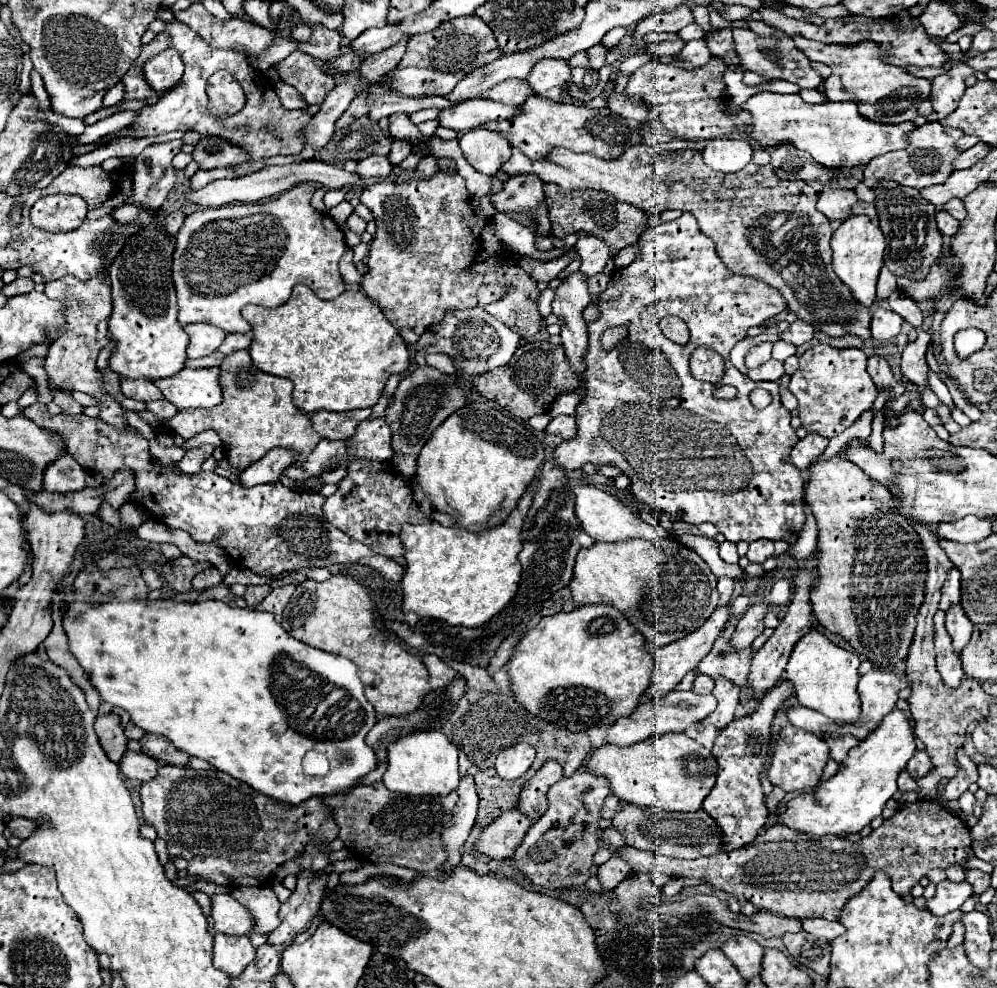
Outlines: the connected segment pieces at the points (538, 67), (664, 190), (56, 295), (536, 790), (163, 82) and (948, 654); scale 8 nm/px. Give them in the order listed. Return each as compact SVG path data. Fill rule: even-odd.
M545 58L545 60L539 60L531 68L527 82L537 96L559 102L559 96L565 90L565 84L569 82L569 78L571 78L571 68L567 66L565 60L555 60L555 58L547 60Z
M641 144L613 162L571 150L553 150L545 160L531 160L513 148L503 170L509 176L537 174L543 182L559 184L565 190L603 190L619 202L633 204L647 214L661 214L665 210L691 212L697 218L699 230L715 242L717 254L729 270L759 278L777 288L785 296L789 310L801 320L811 322L829 336L855 334L865 340L871 336L869 308L851 298L849 288L845 288L831 268L829 240L833 230L829 220L817 212L818 194L811 187L802 190L803 196L799 198L803 200L807 196L807 204L797 204L797 198L793 198L789 202L793 210L783 210L789 206L773 210L773 202L753 202L753 164L737 174L721 174L713 172L703 162L701 152L695 150L665 152Z
M65 276L65 278L45 284L45 294L49 298L65 304L65 324L61 328L59 338L55 342L51 342L49 356L45 360L45 370L49 374L49 380L59 384L61 388L81 390L81 392L87 392L87 394L99 398L99 402L101 402L99 418L117 430L129 428L123 408L103 392L103 382L99 380L99 376L95 372L95 360L97 360L101 348L105 346L105 342L109 342L109 318L111 318L111 310L113 310L109 282L105 278L77 282L77 278Z
M555 760L545 762L541 770L521 788L519 802L515 808L535 822L547 810L547 790L561 778L563 778L563 768L559 766L559 762Z
M167 48L145 64L145 78L153 86L155 92L163 92L173 88L183 76L183 60L177 50Z
M937 612L935 618L935 654L937 654L937 672L941 674L947 686L959 686L963 678L963 666L959 654L953 650L951 636L945 630L945 612Z

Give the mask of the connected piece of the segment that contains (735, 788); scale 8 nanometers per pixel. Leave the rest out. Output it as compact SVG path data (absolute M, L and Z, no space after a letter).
M781 680L781 684L773 686L769 694L763 698L757 714L751 714L749 718L735 718L725 730L719 732L715 746L713 746L713 756L719 762L719 774L717 774L717 784L709 792L709 796L703 802L703 810L719 824L723 832L723 848L721 850L737 850L741 846L751 844L759 828L765 826L767 822L767 808L765 808L765 794L761 788L759 774L763 772L765 758L769 758L769 738L771 738L771 722L775 718L775 710L779 704L787 700L787 696L793 692L791 682Z

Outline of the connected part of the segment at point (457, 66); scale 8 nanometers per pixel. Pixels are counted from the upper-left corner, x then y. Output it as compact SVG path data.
M461 16L455 20L443 22L433 32L413 36L407 42L407 50L405 50L403 60L399 62L399 68L419 66L419 68L433 68L439 72L453 72L453 70L461 70L465 66L471 66L473 58L479 52L487 52L487 50L495 50L495 48L497 48L497 40L495 40L493 32L489 30L489 26L481 18Z

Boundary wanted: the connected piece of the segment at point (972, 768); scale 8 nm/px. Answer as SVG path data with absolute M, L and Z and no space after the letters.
M957 752L957 762L959 762L961 770L965 770L965 774L967 774L967 786L973 784L977 780L977 764L965 752Z

